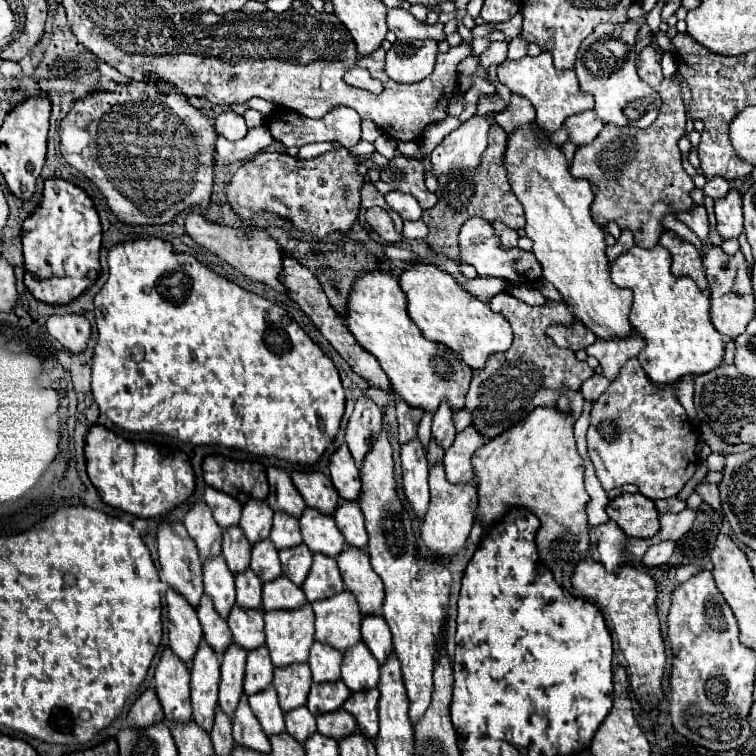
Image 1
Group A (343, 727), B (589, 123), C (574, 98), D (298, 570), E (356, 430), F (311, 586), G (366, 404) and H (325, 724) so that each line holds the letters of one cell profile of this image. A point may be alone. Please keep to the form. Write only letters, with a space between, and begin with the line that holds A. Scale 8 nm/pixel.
A H
B
C
D
E G
F

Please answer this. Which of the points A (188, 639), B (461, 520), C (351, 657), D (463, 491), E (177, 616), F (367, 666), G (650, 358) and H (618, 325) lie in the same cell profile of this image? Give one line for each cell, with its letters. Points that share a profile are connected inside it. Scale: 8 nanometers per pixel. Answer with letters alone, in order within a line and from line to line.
A E
B D
C F
G
H

